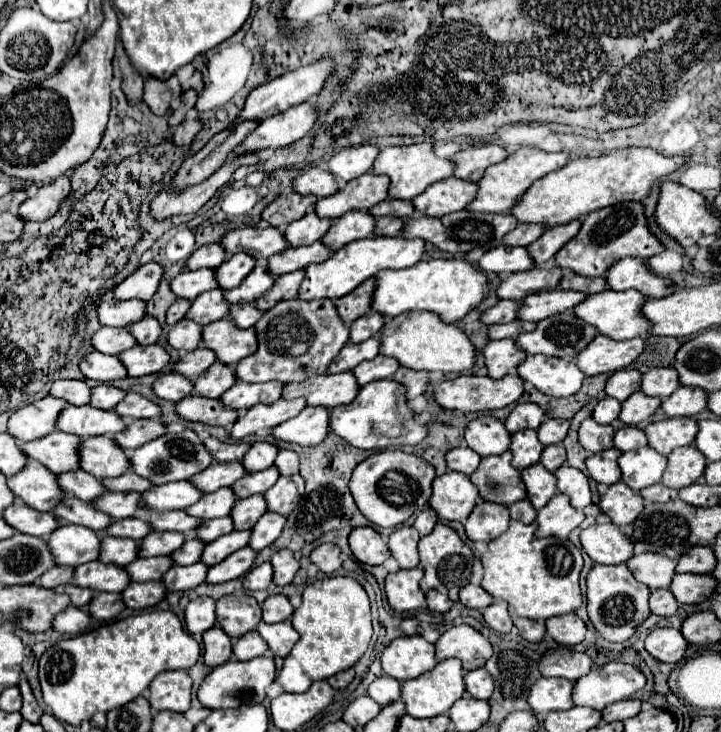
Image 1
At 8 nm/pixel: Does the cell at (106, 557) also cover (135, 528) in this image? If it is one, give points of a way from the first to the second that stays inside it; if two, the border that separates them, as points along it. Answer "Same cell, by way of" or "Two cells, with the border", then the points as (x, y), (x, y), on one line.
Two cells, with the border (102, 535), (124, 538), (128, 537), (132, 540), (140, 542)

